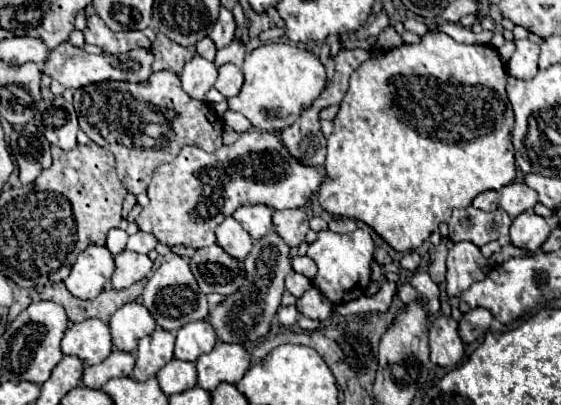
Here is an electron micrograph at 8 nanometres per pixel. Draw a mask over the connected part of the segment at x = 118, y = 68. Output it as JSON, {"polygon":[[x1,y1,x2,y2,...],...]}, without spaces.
{"polygon":[[62,43,60,47,50,51,50,57,44,65,44,73,52,79,60,81,68,89,80,89,100,81,130,81,130,83,144,83,150,79,152,71,152,53,148,49,132,49,128,53,118,55,90,55,72,43]]}

